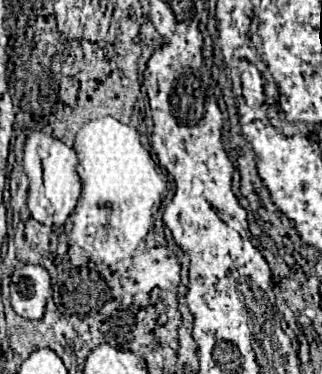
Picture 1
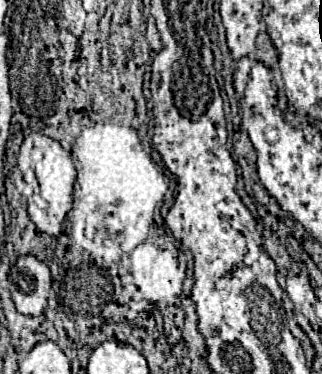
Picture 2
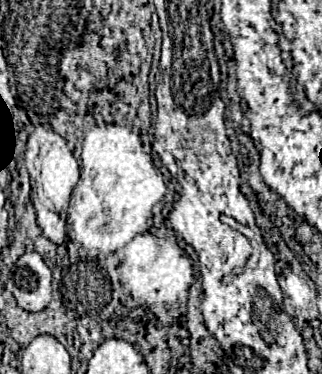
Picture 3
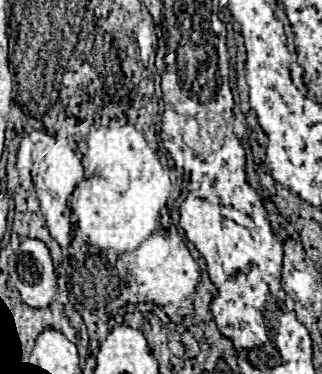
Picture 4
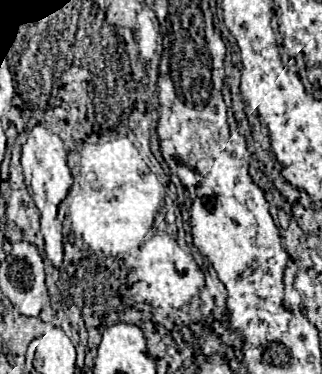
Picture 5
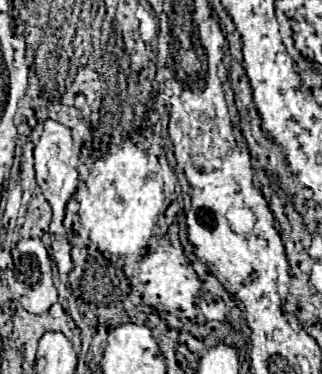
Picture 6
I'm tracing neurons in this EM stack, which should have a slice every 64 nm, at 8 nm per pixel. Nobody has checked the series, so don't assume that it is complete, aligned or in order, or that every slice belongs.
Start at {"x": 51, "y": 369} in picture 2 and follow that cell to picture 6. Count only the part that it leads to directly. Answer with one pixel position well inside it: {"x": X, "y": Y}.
{"x": 56, "y": 362}

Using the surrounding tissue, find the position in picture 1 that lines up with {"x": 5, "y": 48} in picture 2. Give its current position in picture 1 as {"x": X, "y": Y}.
{"x": 8, "y": 49}

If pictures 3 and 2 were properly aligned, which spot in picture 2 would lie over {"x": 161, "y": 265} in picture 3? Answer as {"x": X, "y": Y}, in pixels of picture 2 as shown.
{"x": 162, "y": 269}

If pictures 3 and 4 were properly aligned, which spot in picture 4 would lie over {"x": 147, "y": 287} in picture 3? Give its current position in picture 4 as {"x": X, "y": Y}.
{"x": 154, "y": 284}

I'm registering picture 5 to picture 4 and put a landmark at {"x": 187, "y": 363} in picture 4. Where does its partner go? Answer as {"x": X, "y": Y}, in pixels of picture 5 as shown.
{"x": 186, "y": 369}

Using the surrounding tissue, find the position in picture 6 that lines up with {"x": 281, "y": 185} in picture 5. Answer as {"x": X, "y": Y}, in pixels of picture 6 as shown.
{"x": 285, "y": 198}

